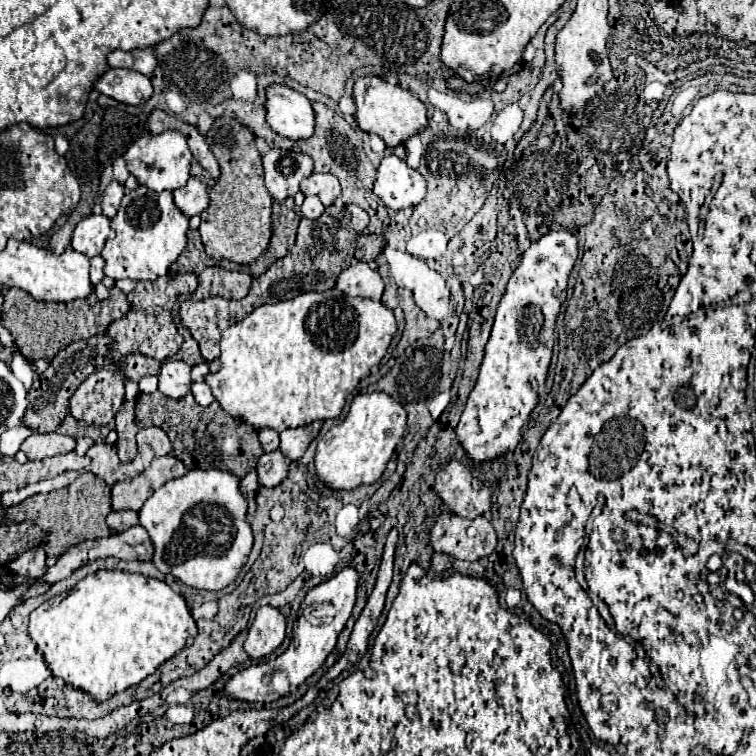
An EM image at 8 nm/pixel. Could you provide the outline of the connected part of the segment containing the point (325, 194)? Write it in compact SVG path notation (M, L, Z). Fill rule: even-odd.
M313 173L311 177L301 181L301 191L305 195L317 195L323 205L333 205L341 195L341 185L335 175L329 173Z

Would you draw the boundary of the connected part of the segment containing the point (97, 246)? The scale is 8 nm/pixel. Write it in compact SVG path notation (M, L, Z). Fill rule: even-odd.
M89 215L77 223L71 237L71 247L87 257L95 257L101 253L109 233L109 219L105 215Z

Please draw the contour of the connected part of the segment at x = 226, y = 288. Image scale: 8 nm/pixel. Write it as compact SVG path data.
M207 267L199 275L199 289L191 297L221 295L225 299L243 299L251 287L251 277L223 267Z

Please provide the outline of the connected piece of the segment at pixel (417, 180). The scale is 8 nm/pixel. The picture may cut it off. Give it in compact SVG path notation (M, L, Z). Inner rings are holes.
M395 155L383 157L377 169L377 181L373 193L389 209L415 207L425 197L425 179L419 171L407 167L407 163Z

